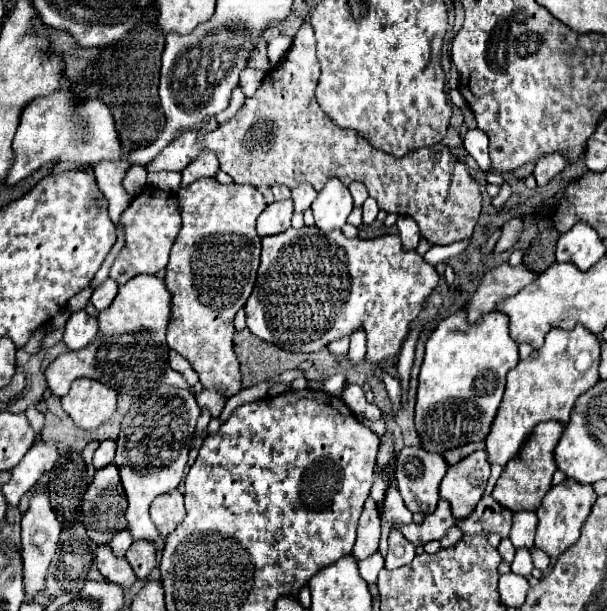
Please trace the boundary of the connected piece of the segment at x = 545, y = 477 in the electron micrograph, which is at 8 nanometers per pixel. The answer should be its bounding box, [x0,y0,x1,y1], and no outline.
[492,422,564,512]

